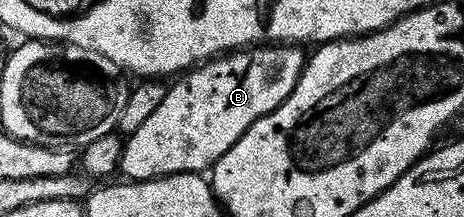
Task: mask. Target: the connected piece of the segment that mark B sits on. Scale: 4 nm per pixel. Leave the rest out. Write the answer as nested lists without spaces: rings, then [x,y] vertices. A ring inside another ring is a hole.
[[[260,43],[251,52],[243,48],[222,53],[181,72],[173,80],[177,81],[168,85],[162,103],[142,122],[142,127],[127,134],[119,172],[134,181],[151,181],[153,177],[169,177],[172,173],[200,173],[215,165],[259,117],[274,111],[274,107],[281,105],[286,95],[294,91],[306,60],[306,53],[300,49],[303,48],[296,43]]]

